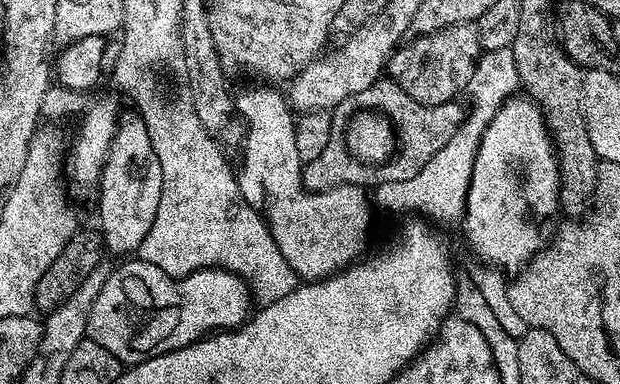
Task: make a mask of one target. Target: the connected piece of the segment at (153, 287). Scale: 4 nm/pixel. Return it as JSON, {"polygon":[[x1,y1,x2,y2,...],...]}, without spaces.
{"polygon":[[140,258,127,260,130,260,127,264,111,271,108,282,104,282,100,294,96,294,86,327,89,340,104,346,104,350,122,361,123,365,133,366,153,356,180,350,215,330,233,330,247,319,251,311,252,293,247,281,240,279,234,272,225,272,222,268,201,268,190,276,175,279,164,274,160,266,152,266]]}

